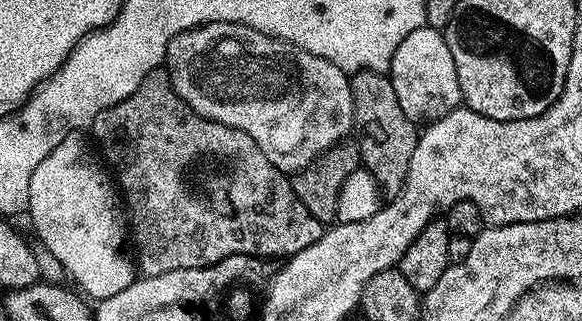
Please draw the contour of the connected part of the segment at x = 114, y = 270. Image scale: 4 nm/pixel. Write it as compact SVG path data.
M81 136L63 139L47 157L31 172L29 180L29 204L27 218L33 221L33 230L41 237L49 254L93 297L93 300L110 298L115 292L123 292L135 281L135 266L125 255L127 246L127 218L119 201L118 191L112 177L100 178L89 163L85 142Z

